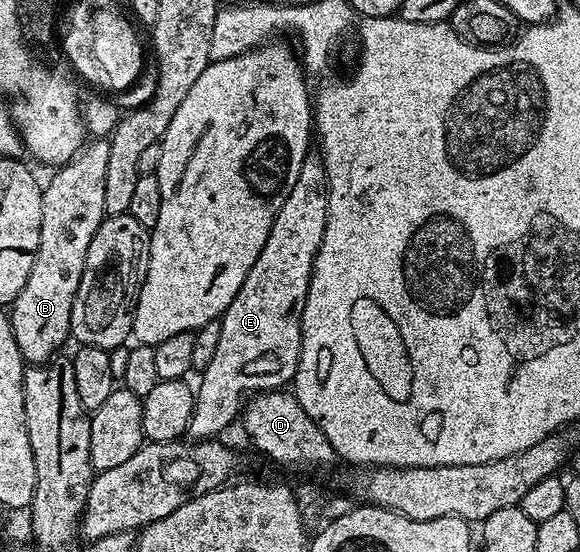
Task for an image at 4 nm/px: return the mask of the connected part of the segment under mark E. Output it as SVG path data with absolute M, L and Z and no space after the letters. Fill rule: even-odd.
M310 151L303 159L303 167L299 167L299 175L295 178L295 187L291 187L291 195L283 199L283 207L279 207L275 223L271 223L271 235L267 235L267 243L263 243L263 251L259 251L255 267L247 271L247 279L243 279L239 295L231 299L231 303L219 318L219 347L215 347L211 363L207 363L207 367L200 374L201 382L196 382L195 385L193 414L188 432L192 440L208 441L221 435L232 421L236 422L240 418L246 399L258 393L280 390L288 386L297 374L301 354L301 316L307 299L309 280L313 274L315 255L327 227L328 214L329 180L325 162L321 160L320 152Z

